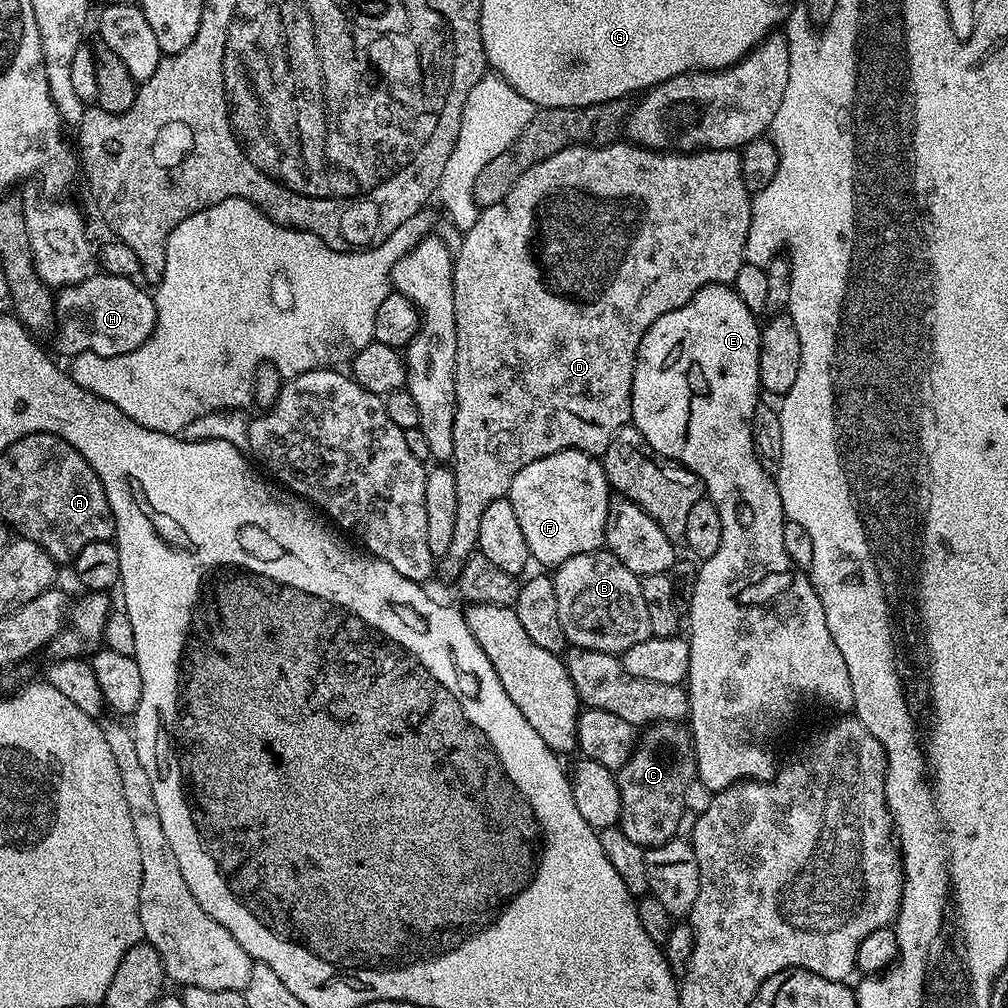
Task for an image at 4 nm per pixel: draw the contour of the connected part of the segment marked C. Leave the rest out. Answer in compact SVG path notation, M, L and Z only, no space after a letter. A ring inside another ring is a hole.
M674 720L649 723L637 739L632 757L618 769L618 779L622 798L618 826L622 834L646 850L673 839L686 809L684 795L696 780L696 751L692 745L691 731Z

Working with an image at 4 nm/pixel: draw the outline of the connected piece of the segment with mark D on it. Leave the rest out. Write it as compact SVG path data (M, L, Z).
M613 142L599 146L575 144L569 148L558 150L558 154L550 154L550 158L530 166L530 170L526 170L526 174L522 174L512 183L510 194L506 194L506 198L502 202L494 202L494 206L481 211L478 222L474 222L474 226L470 226L470 230L463 233L461 240L464 241L461 242L460 249L455 249L452 262L452 281L454 282L454 318L456 319L458 350L456 351L456 369L454 370L454 394L456 395L454 450L452 451L450 464L454 474L454 486L458 493L458 507L456 507L454 517L454 538L450 542L450 550L446 550L446 554L439 557L438 560L438 576L441 576L444 580L459 581L462 566L466 566L468 559L477 551L478 525L482 522L482 514L486 511L486 506L490 506L490 502L498 502L507 497L510 486L514 482L518 470L522 470L522 466L530 466L530 462L538 462L538 458L546 458L550 454L561 452L567 448L577 448L579 452L589 454L603 454L607 450L616 431L629 423L632 414L632 379L634 378L634 366L636 365L636 352L640 348L646 330L650 330L650 326L654 326L654 322L658 318L662 318L662 314L666 314L678 306L686 306L686 302L690 302L690 298L694 298L694 294L698 294L698 290L702 290L707 284L731 285L736 279L738 270L742 270L742 266L746 262L744 251L746 250L746 234L750 234L753 193L749 192L746 183L743 181L741 153L737 149L705 148L698 152L670 152L667 150L656 152L653 148L643 148L641 144L620 143Z

